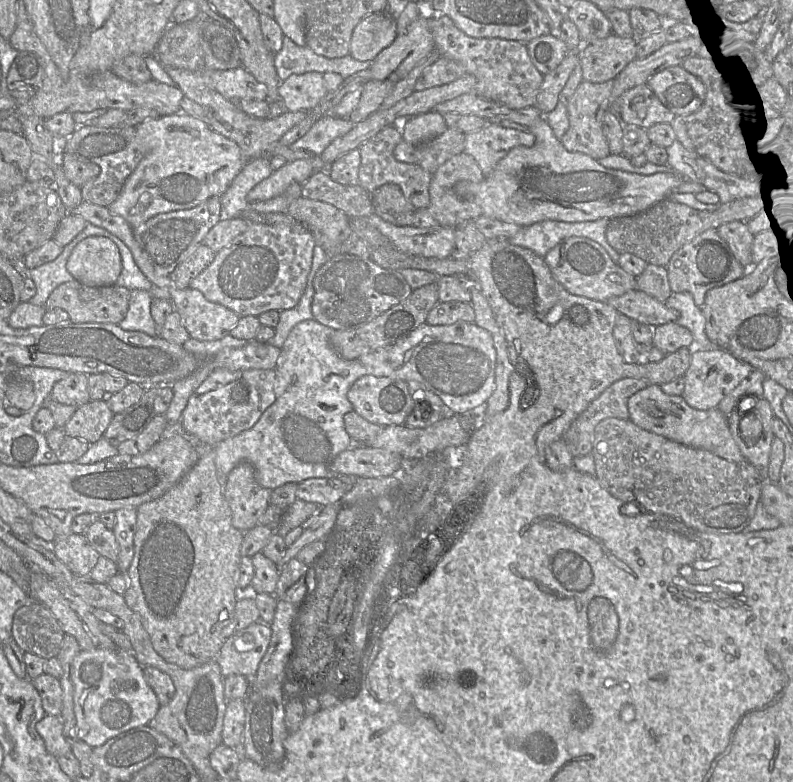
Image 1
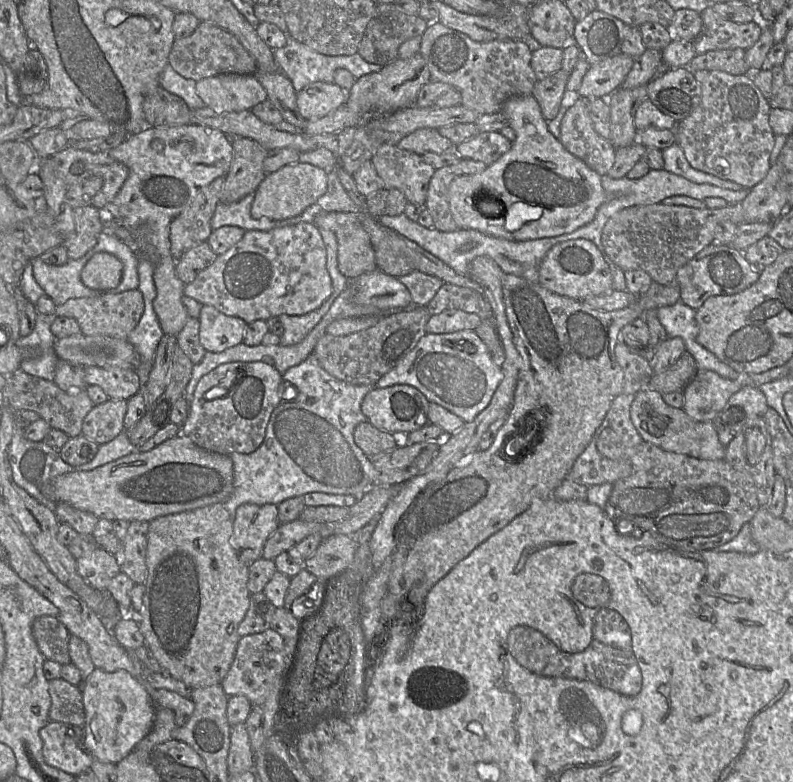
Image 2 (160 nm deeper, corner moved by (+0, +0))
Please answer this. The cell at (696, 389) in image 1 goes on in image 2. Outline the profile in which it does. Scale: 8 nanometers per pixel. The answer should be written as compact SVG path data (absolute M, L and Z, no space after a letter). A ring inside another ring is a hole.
M699 370L695 377L683 389L683 410L696 421L713 421L723 410L730 397L738 392L743 385L736 381L720 376L710 370Z

